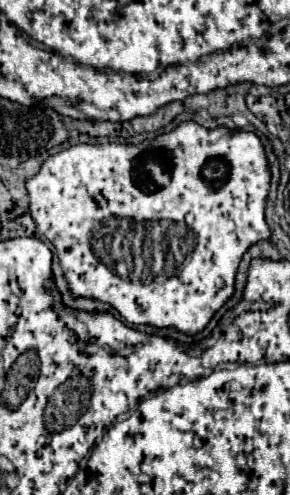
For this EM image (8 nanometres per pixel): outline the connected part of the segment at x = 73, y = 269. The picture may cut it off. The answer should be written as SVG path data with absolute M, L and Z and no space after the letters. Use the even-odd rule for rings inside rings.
M182 122L174 132L162 134L156 140L146 140L138 145L118 144L118 142L110 142L110 144L78 144L72 146L68 150L62 150L54 156L50 156L40 172L30 178L26 182L28 188L28 196L30 196L30 214L36 222L38 232L50 240L54 244L54 248L58 246L58 258L64 270L64 276L68 280L68 286L72 290L74 296L88 296L88 298L96 298L100 302L108 302L110 306L114 306L122 318L126 318L130 324L152 324L158 328L176 328L180 332L186 334L196 334L200 332L210 318L214 316L214 312L218 308L224 306L224 302L232 296L234 292L234 274L238 268L238 262L242 258L242 254L256 242L270 238L270 228L264 220L264 208L266 208L266 196L268 196L268 188L270 188L270 172L268 172L268 160L264 156L264 146L260 144L260 138L252 132L230 132L228 128L214 128L214 130L206 130L202 126L198 126L196 122ZM152 150L164 150L164 156L170 164L168 174L170 174L170 184L168 186L158 186L152 178L152 174L146 168L146 152Z

